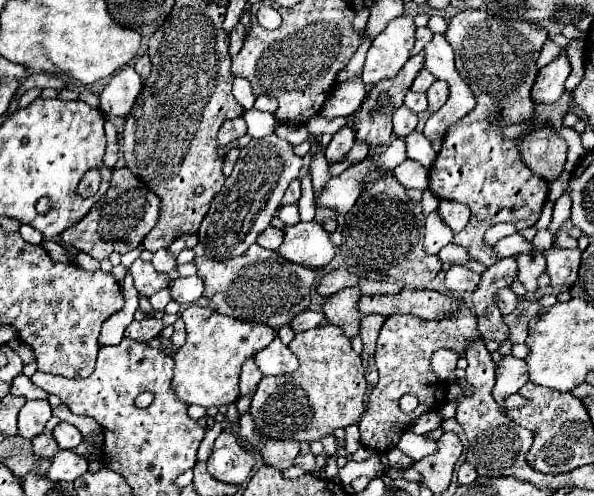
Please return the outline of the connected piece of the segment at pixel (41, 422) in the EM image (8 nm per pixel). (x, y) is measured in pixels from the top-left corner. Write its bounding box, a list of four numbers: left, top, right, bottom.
[19,400,51,438]

